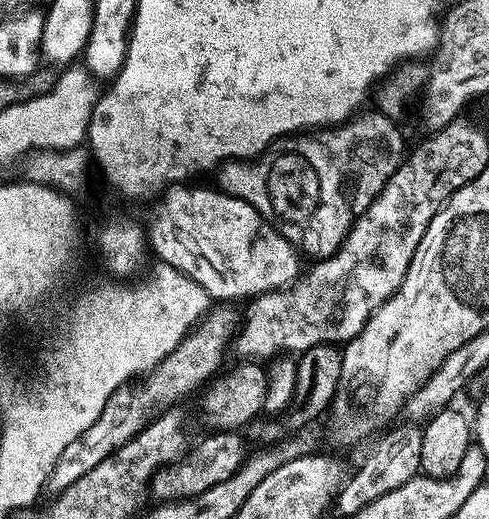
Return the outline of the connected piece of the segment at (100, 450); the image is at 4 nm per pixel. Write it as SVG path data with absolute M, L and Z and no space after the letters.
M218 308L207 313L177 345L176 350L169 352L160 363L153 366L141 381L125 384L112 393L96 423L88 427L80 439L68 443L57 456L56 465L49 473L49 479L44 486L49 496L58 496L77 479L92 471L96 464L130 441L144 426L149 425L164 410L173 406L170 404L196 388L217 369L224 355L223 347L225 343L227 346L236 323L236 317L234 321L233 315L226 310L229 308Z

